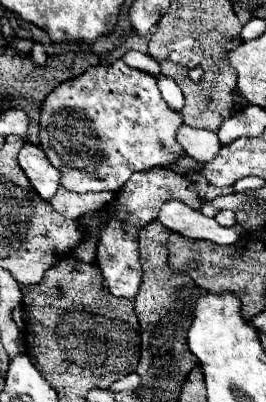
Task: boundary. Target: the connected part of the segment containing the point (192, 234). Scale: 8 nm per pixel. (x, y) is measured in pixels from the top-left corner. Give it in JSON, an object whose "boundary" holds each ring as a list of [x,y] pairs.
{"boundary":[[[179,200],[165,202],[159,212],[159,222],[171,232],[177,232],[189,240],[209,240],[223,246],[235,244],[247,232],[239,224],[223,228],[215,222],[215,218],[207,218],[199,210],[193,210]]]}

